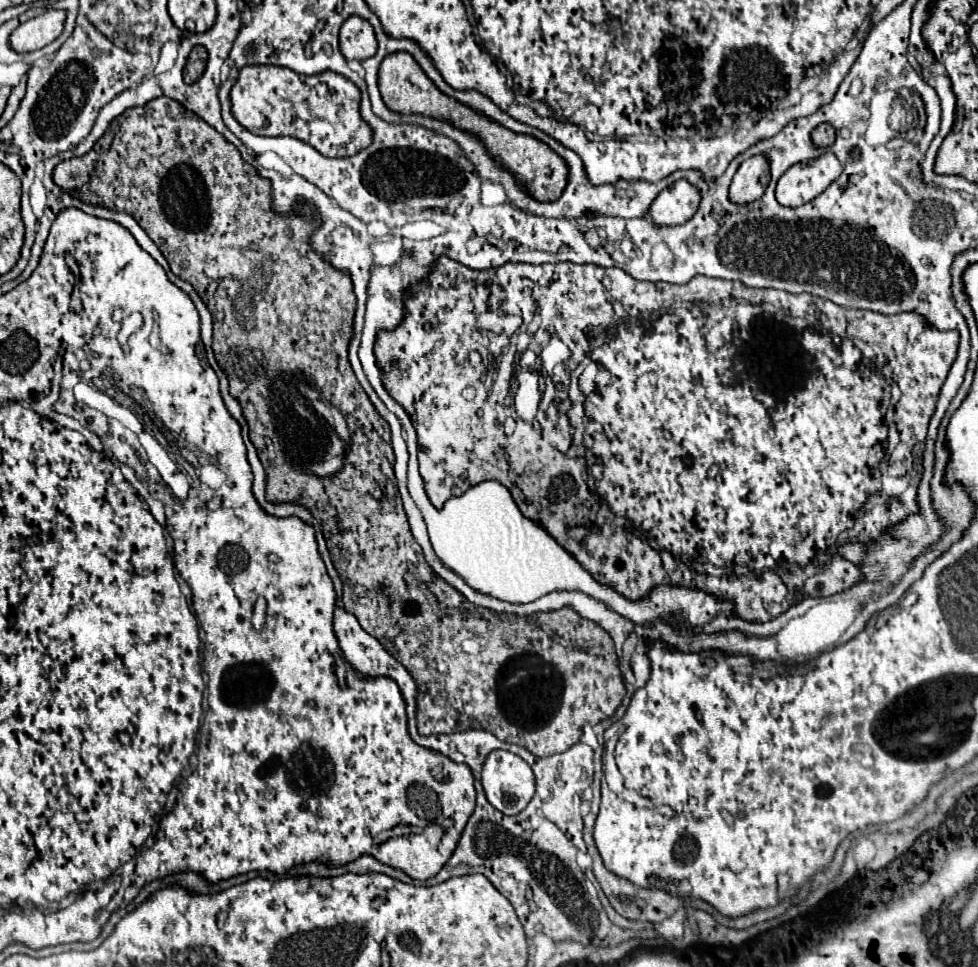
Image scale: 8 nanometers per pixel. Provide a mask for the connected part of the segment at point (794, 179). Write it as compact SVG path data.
M826 152L814 160L798 162L778 180L776 200L782 206L802 206L822 194L840 174L842 164L832 152Z

